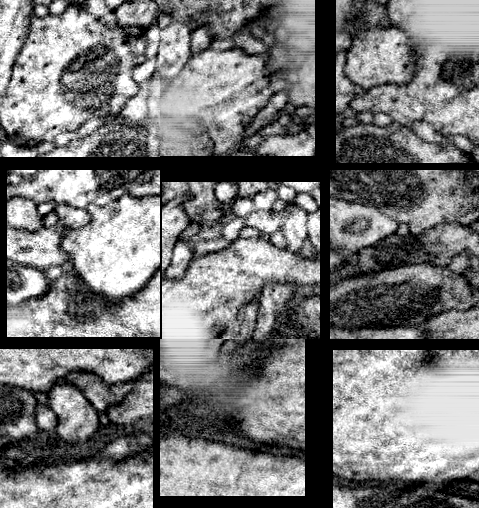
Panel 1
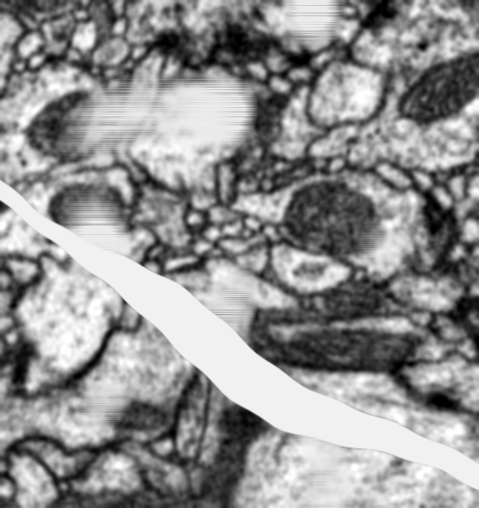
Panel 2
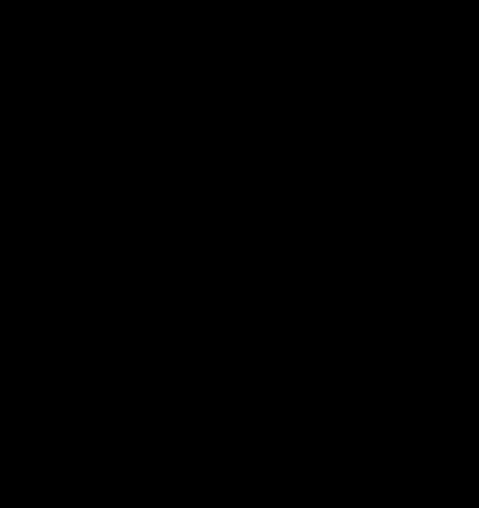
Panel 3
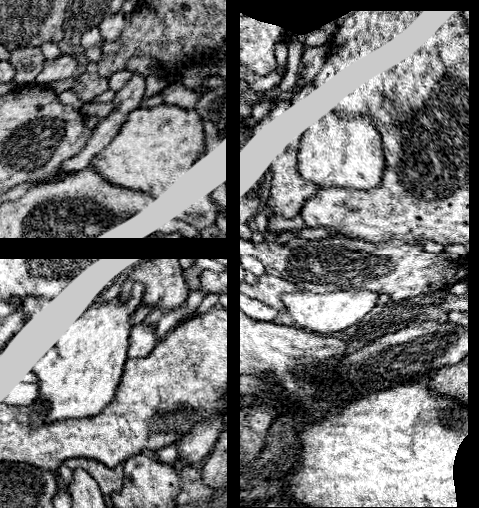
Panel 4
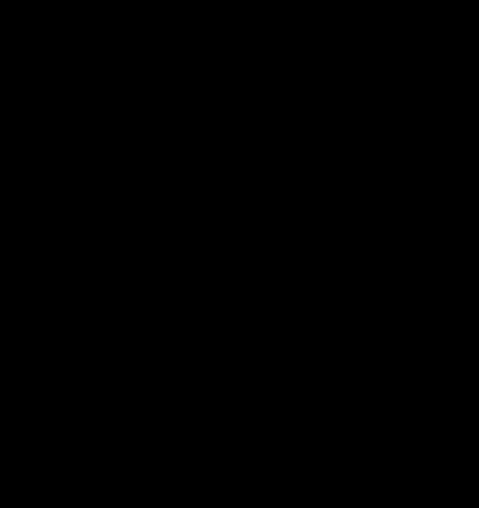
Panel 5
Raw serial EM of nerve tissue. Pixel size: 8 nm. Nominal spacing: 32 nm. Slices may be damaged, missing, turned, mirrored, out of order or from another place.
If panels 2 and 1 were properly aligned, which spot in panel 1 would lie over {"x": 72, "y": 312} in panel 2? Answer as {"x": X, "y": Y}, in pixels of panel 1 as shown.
{"x": 117, "y": 250}

